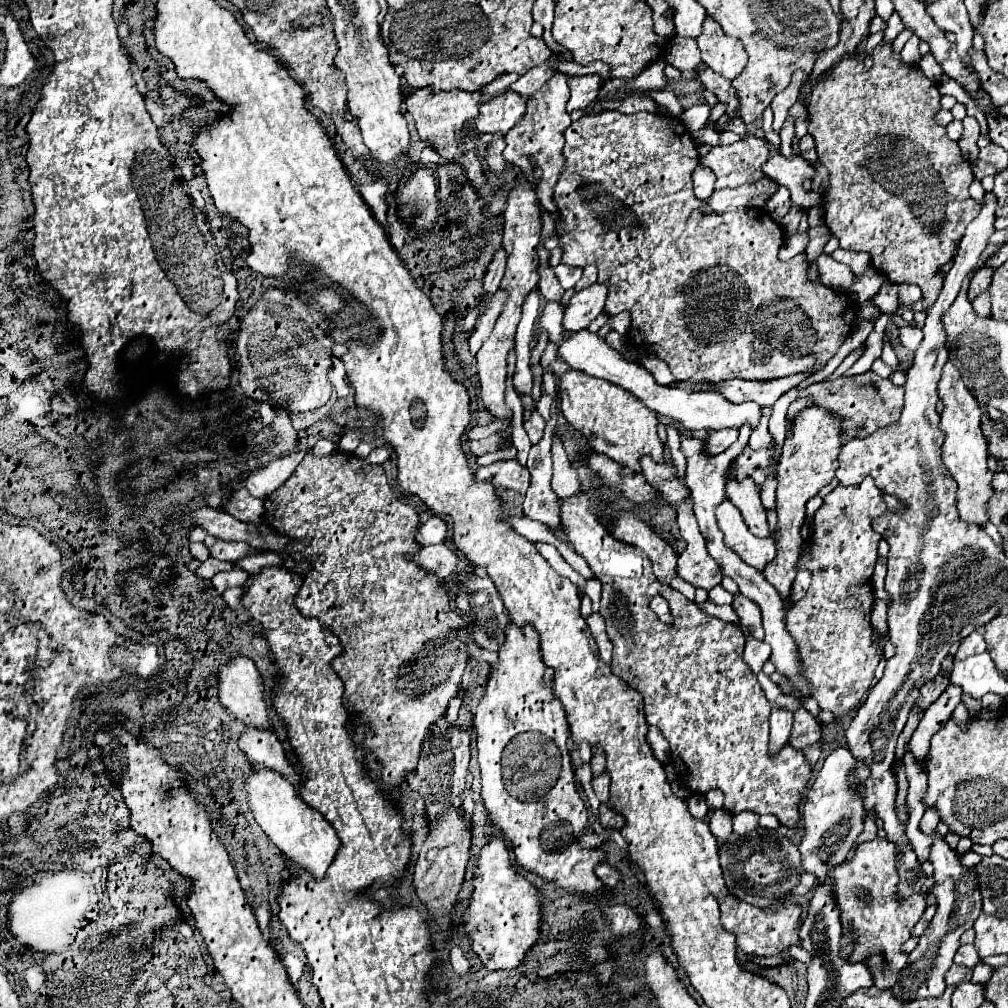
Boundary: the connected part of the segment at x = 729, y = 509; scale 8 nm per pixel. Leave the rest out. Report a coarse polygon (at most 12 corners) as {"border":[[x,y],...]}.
{"border":[[723,501],[717,523],[725,545],[763,571],[775,559],[775,541],[755,537],[739,509]]}

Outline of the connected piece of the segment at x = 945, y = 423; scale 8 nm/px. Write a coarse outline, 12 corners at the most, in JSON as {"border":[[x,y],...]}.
{"border":[[943,367],[943,463],[963,521],[983,525],[993,495],[979,403]]}

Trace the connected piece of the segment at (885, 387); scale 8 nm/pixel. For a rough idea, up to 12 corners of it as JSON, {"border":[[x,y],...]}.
{"border":[[873,371],[799,395],[843,417],[843,437],[899,421],[903,387]]}

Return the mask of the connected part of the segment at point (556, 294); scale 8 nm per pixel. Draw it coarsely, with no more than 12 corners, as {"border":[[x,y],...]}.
{"border":[[539,247],[539,291],[547,301],[561,301],[563,287]]}

